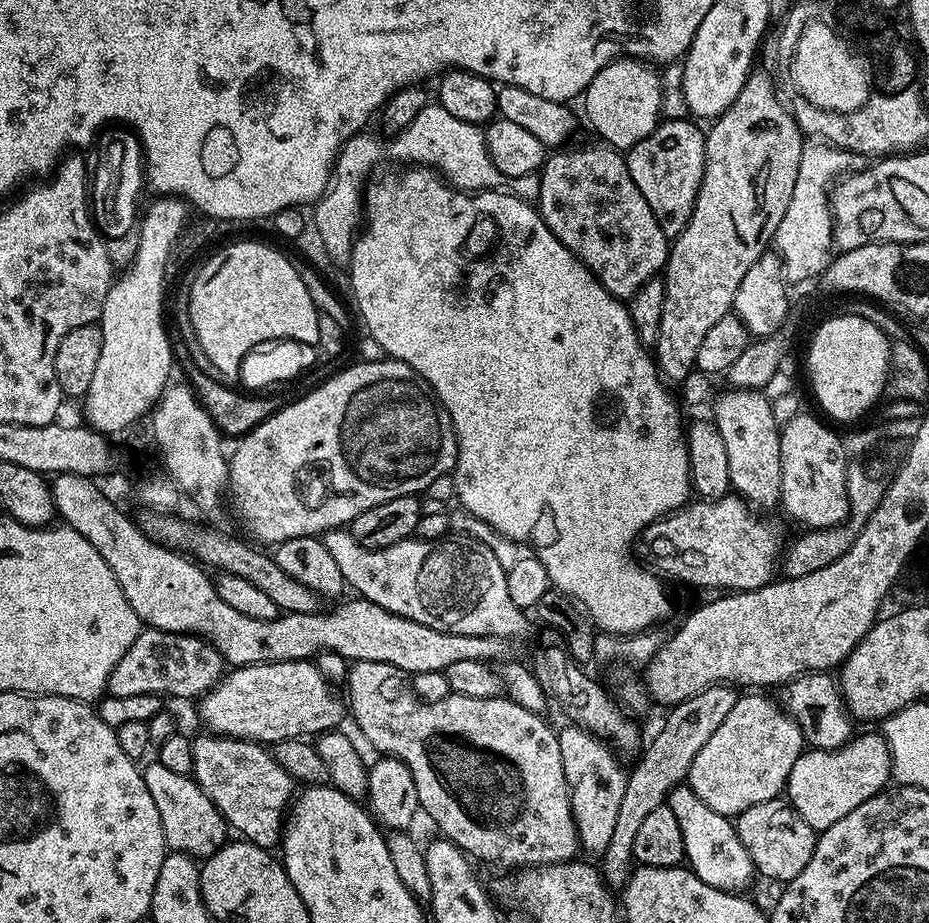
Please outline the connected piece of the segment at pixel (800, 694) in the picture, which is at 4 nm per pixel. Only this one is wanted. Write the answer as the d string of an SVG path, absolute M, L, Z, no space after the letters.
M805 672L802 676L795 676L779 689L779 703L792 721L800 727L805 741L812 748L840 748L847 744L854 735L854 717L844 704L844 696L840 693L840 686L835 675L828 672Z

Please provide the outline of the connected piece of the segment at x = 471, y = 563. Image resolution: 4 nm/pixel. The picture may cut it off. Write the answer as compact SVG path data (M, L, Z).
M333 528L331 532L323 533L322 539L338 570L342 570L345 585L353 588L357 597L382 606L387 612L422 622L422 626L430 626L434 630L467 636L509 638L522 635L528 628L525 609L516 606L509 597L506 571L482 541L465 534L452 534L442 540L409 538L382 550L370 550L366 546L358 546L351 531L344 528Z

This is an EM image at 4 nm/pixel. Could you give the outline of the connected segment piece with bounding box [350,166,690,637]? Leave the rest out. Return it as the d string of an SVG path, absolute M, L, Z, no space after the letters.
M401 168L404 168L401 172L377 175L367 185L364 233L362 228L352 241L352 296L368 327L367 335L376 340L391 359L400 360L414 369L434 390L446 414L450 414L456 435L456 466L450 473L450 480L456 483L459 507L488 523L496 534L528 547L525 549L546 568L551 587L572 597L601 633L623 637L663 625L663 620L672 612L672 600L664 589L665 581L634 555L634 545L648 525L689 503L688 446L682 424L680 428L681 405L675 395L672 397L668 393L669 385L662 379L655 359L638 338L627 303L611 296L596 281L596 275L573 252L566 250L558 238L554 238L539 211L529 201L513 196L508 190L461 190L447 183L435 168Z

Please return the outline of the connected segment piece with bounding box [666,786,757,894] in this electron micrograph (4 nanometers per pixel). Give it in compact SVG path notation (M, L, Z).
M681 786L669 793L667 807L674 810L674 818L678 818L678 826L682 826L682 842L684 843L684 859L687 867L695 876L702 878L706 886L714 886L723 892L745 891L744 887L757 875L750 854L746 854L746 846L736 833L735 823L729 817L718 814L718 810L710 810L698 794L687 786Z

